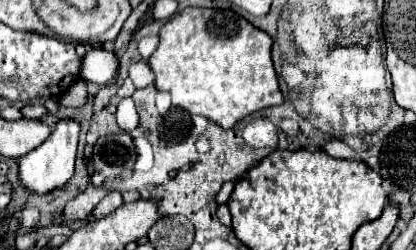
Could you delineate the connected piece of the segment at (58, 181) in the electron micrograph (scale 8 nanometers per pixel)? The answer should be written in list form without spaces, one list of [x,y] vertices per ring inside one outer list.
[[[61,120],[57,122],[53,134],[33,152],[23,156],[19,160],[19,184],[29,190],[31,194],[47,194],[51,190],[63,188],[75,170],[75,152],[77,152],[77,136],[79,136],[79,124],[75,120]]]

